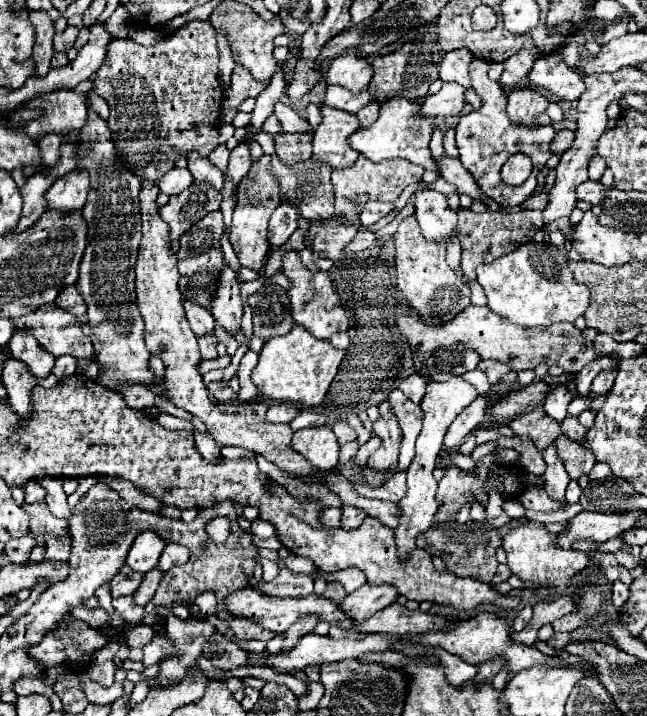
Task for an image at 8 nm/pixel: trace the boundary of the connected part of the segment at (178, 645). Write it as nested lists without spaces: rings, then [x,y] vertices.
[[[173,614],[167,616],[165,622],[165,638],[171,640],[171,646],[175,654],[161,658],[157,664],[163,674],[177,676],[177,682],[181,682],[189,668],[197,664],[197,658],[201,656],[201,650],[207,642],[207,638],[213,634],[215,626],[197,618],[181,620]]]

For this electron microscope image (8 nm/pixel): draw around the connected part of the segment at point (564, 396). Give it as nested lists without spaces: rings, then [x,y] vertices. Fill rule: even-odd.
[[[555,386],[553,394],[547,394],[543,402],[543,410],[557,422],[563,422],[567,416],[567,406],[571,402],[571,392],[565,386]]]

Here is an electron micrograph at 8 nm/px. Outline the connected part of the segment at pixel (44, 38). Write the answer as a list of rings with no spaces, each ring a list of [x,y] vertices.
[[[29,12],[29,20],[35,28],[35,46],[33,46],[33,60],[35,60],[35,76],[45,76],[49,72],[49,62],[55,54],[53,50],[53,20],[47,14]]]

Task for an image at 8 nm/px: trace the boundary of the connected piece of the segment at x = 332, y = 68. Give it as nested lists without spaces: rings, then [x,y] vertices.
[[[355,52],[335,58],[325,72],[327,86],[337,84],[351,90],[353,94],[359,94],[369,84],[369,80],[371,80],[371,64],[365,58],[357,56]]]

